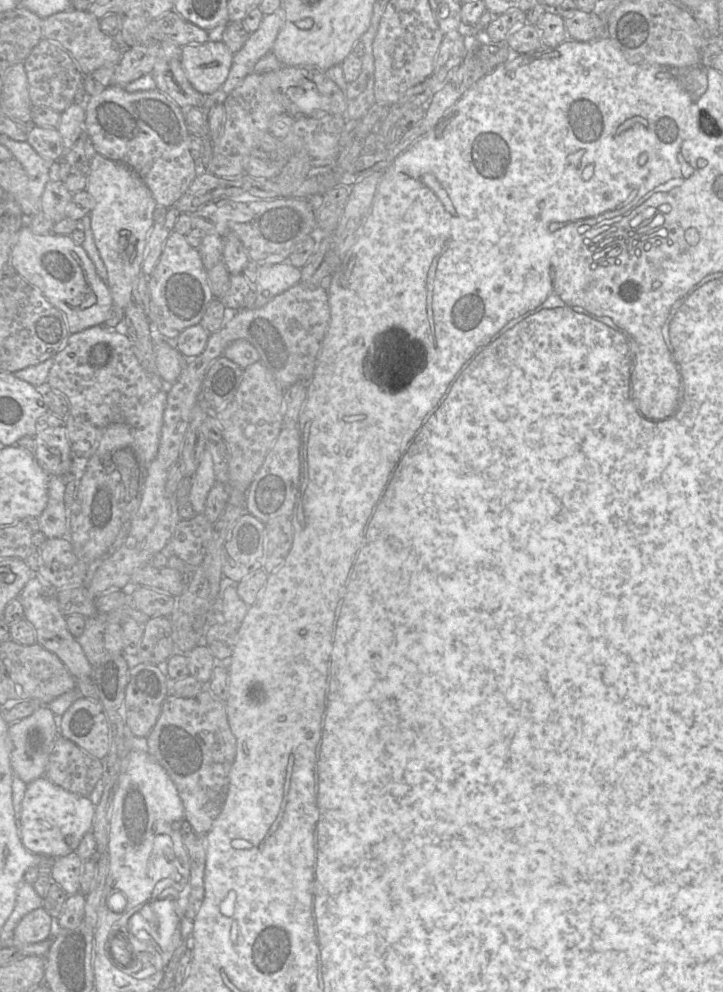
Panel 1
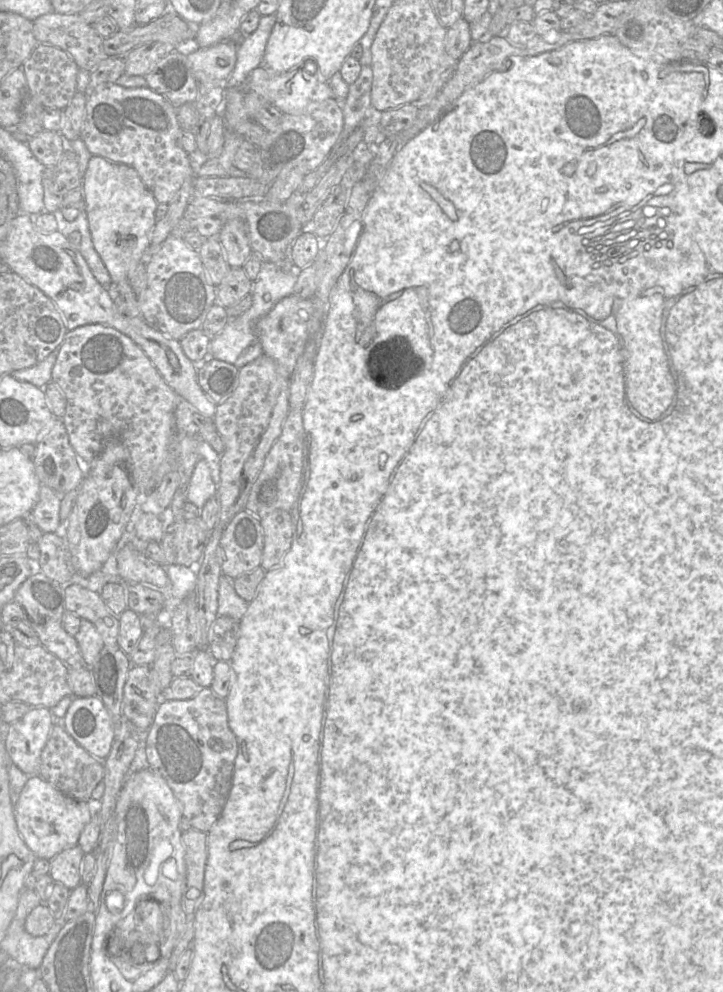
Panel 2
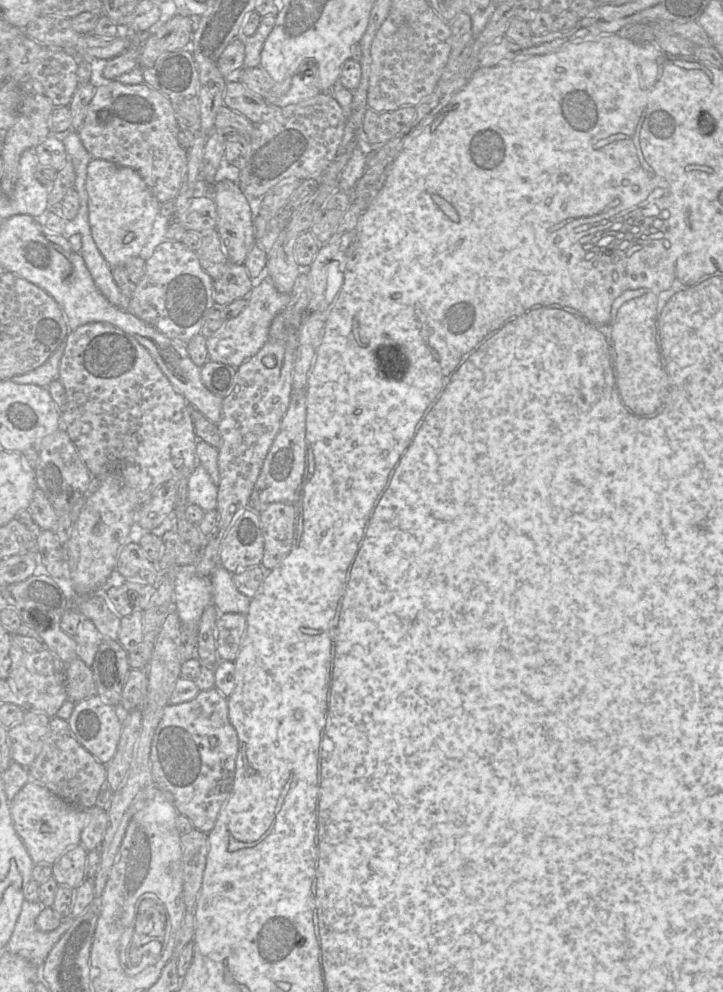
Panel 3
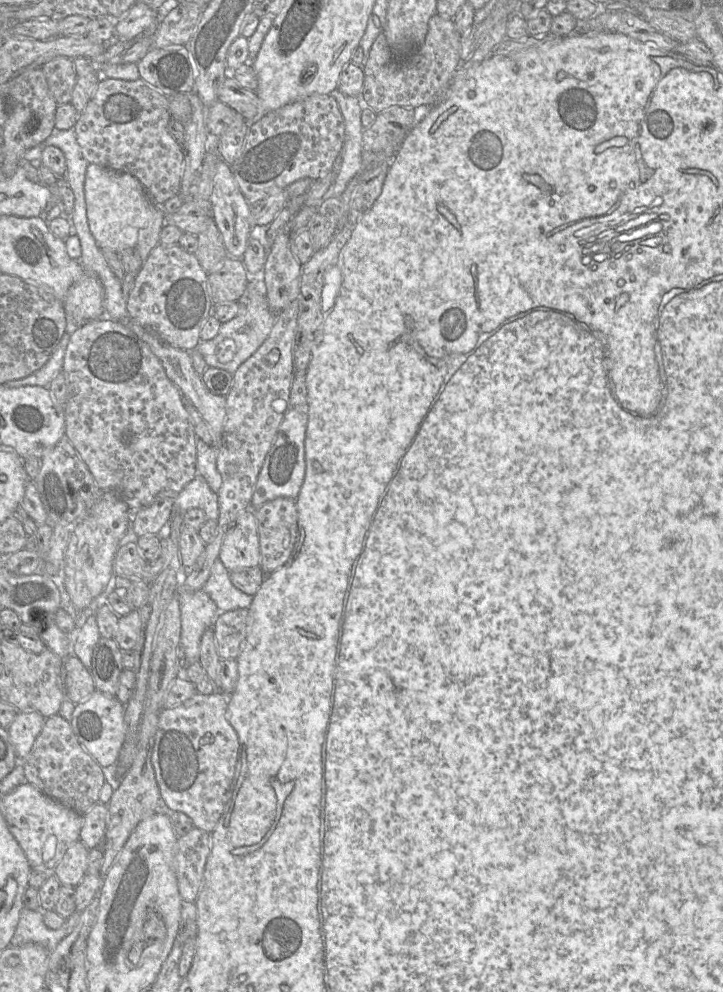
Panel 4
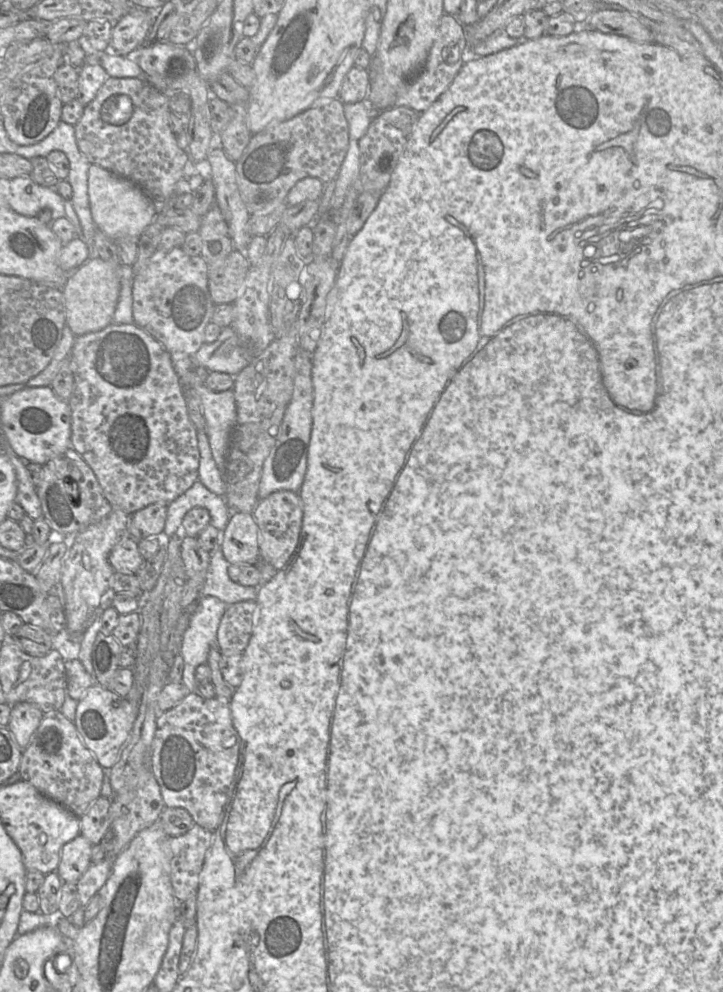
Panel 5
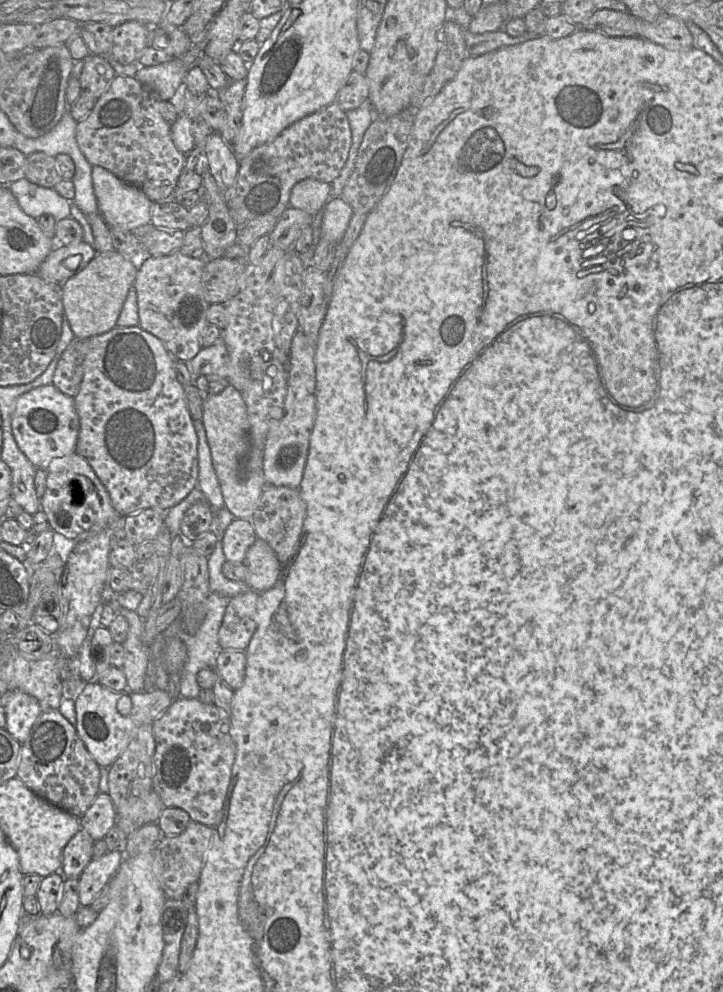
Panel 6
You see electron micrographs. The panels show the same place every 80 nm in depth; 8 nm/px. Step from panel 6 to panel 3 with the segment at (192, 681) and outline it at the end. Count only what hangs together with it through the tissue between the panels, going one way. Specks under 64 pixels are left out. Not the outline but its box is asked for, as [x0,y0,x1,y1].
[174,565,213,627]

